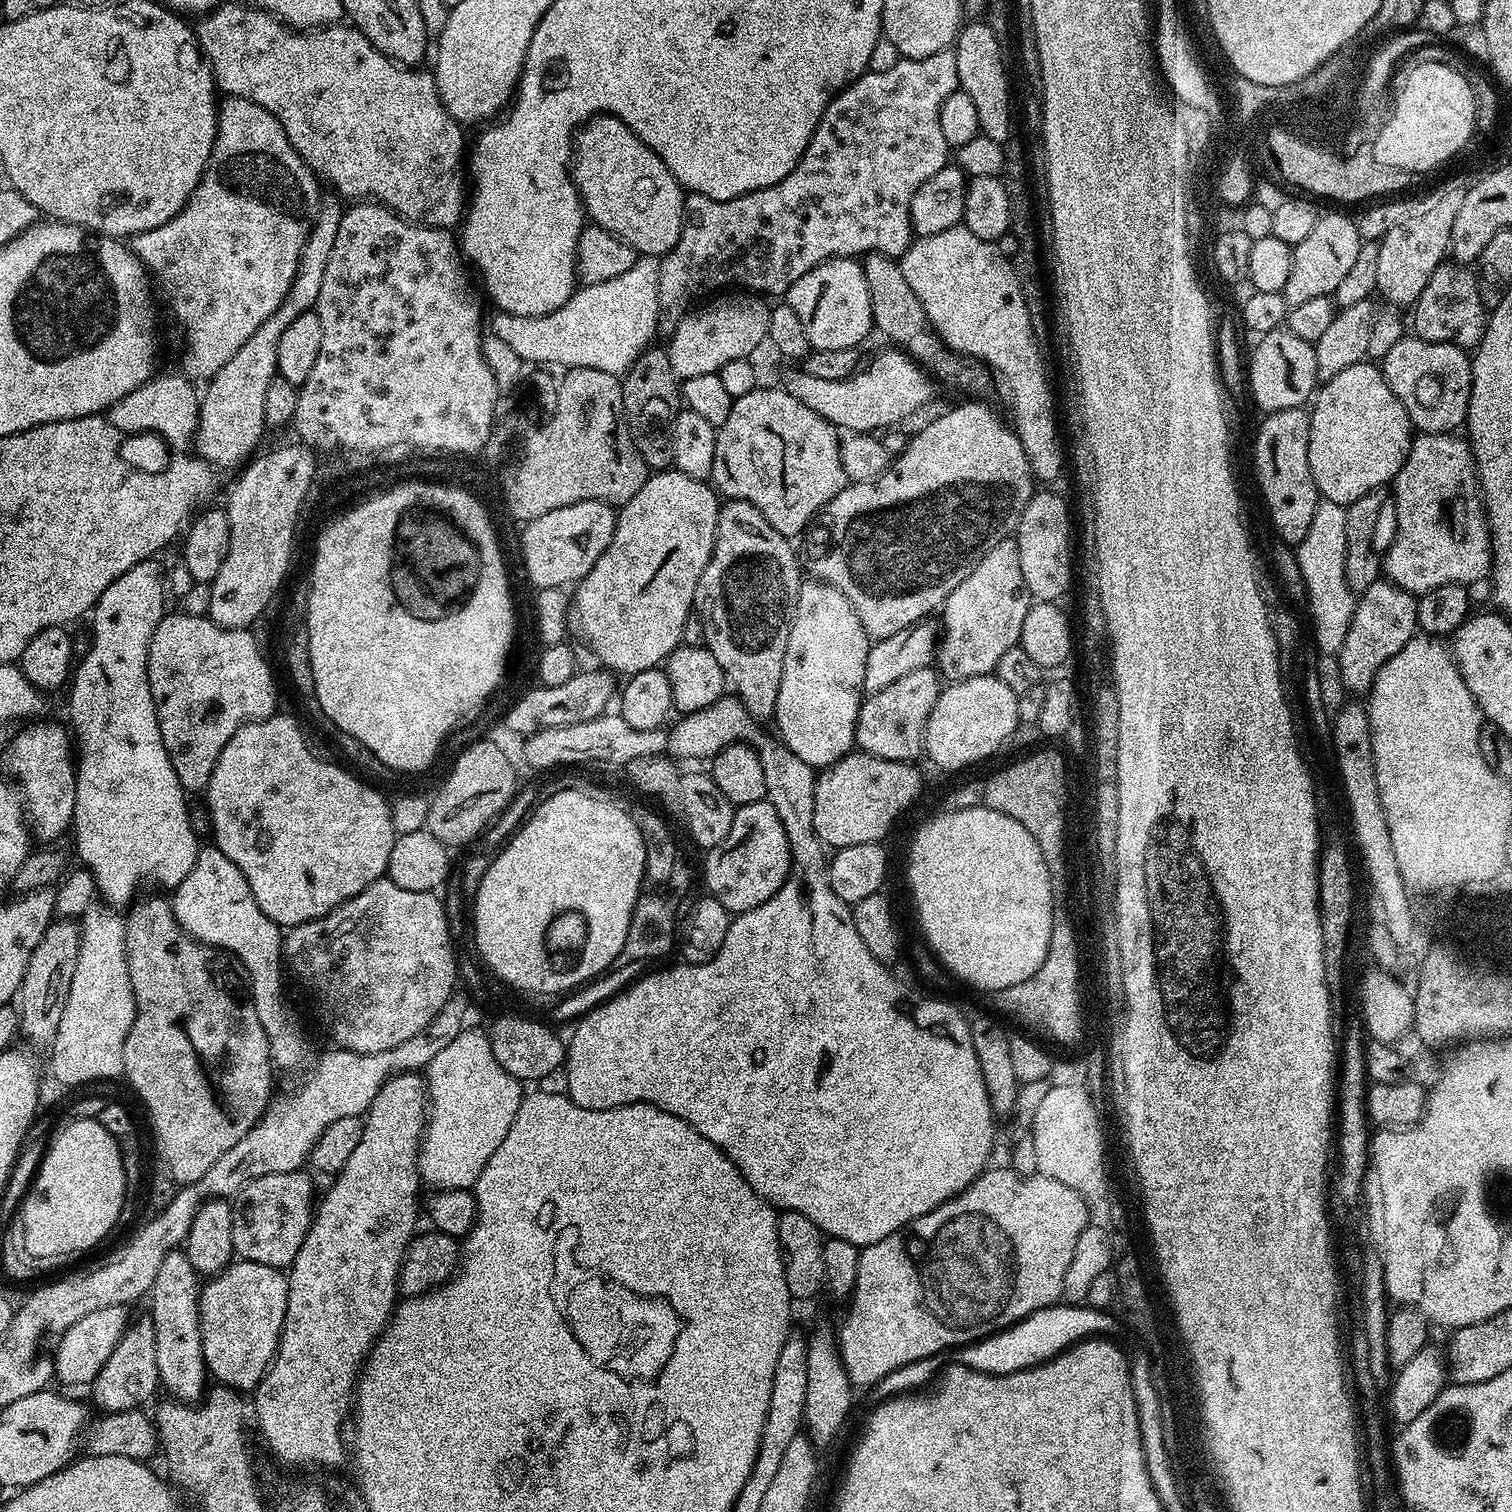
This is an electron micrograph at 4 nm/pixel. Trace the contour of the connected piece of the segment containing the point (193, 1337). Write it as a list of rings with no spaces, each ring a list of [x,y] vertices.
[[[173,1250],[163,1258],[150,1291],[150,1319],[154,1330],[156,1365],[160,1371],[159,1383],[182,1400],[196,1400],[201,1395],[200,1400],[205,1395],[204,1383],[210,1380],[200,1337],[200,1292],[198,1286],[196,1288],[196,1280],[198,1274],[188,1260],[187,1251]]]

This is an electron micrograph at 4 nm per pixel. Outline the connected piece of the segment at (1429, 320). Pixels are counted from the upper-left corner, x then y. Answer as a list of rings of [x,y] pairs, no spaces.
[[[1454,262],[1441,263],[1434,270],[1426,290],[1417,298],[1412,312],[1412,328],[1417,337],[1435,344],[1456,344],[1465,350],[1475,349],[1484,337],[1486,307],[1479,298],[1480,282],[1475,271]]]

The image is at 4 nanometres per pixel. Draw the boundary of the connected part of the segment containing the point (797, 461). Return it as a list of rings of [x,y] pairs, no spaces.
[[[758,386],[750,394],[735,397],[726,422],[718,426],[719,466],[712,469],[711,479],[716,480],[715,487],[721,493],[749,500],[778,534],[796,538],[850,483],[840,453],[841,443],[836,425],[814,414],[810,406],[798,402],[783,387]]]

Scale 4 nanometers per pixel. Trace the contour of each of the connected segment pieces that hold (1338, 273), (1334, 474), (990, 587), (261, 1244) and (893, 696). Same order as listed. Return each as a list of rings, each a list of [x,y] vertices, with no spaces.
[[[1325,211],[1314,226],[1314,230],[1310,230],[1309,236],[1302,238],[1302,242],[1293,247],[1290,278],[1286,278],[1283,290],[1288,305],[1310,302],[1310,298],[1319,296],[1331,297],[1336,291],[1338,282],[1346,278],[1350,266],[1358,262],[1361,243],[1356,221],[1351,215],[1348,217],[1340,212]]]
[[[1361,362],[1350,366],[1346,370],[1342,370],[1342,374],[1338,374],[1334,378],[1325,381],[1323,386],[1315,393],[1314,405],[1316,409],[1311,409],[1310,419],[1308,425],[1310,426],[1310,446],[1308,447],[1308,457],[1310,458],[1310,474],[1316,483],[1316,491],[1320,493],[1321,497],[1330,502],[1341,506],[1353,504],[1358,498],[1362,498],[1366,494],[1383,489],[1383,484],[1391,485],[1399,474],[1400,468],[1406,462],[1408,451],[1412,448],[1412,441],[1414,439],[1414,429],[1412,426],[1412,419],[1406,414],[1406,410],[1402,406],[1400,399],[1394,394],[1394,390],[1390,390],[1390,386],[1384,380],[1384,373],[1379,367],[1376,368],[1369,362]]]
[[[1005,538],[995,544],[971,574],[948,595],[946,604],[956,615],[956,628],[949,630],[944,649],[939,649],[939,658],[941,656],[945,666],[957,672],[957,677],[989,675],[998,658],[1019,645],[1022,622],[1026,622],[1030,607],[1015,539]]]
[[[304,1172],[268,1173],[251,1180],[231,1201],[232,1206],[232,1251],[240,1260],[258,1262],[281,1270],[287,1269],[298,1254],[302,1242],[312,1225],[314,1215],[314,1196],[312,1200],[312,1180]]]
[[[930,666],[917,668],[863,699],[856,721],[856,744],[861,751],[905,762],[921,755],[924,721],[942,691],[942,683],[932,669]]]

